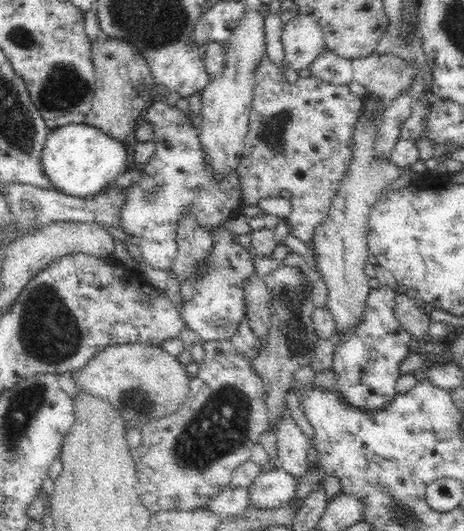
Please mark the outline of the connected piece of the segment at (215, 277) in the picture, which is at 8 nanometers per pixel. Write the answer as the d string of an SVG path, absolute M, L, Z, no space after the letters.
M220 227L214 230L213 248L208 261L212 263L212 272L199 279L194 291L194 298L178 305L178 312L184 326L192 330L198 341L228 340L236 334L238 324L246 319L244 284L255 274L254 261L251 260L247 247L233 242L228 230Z

